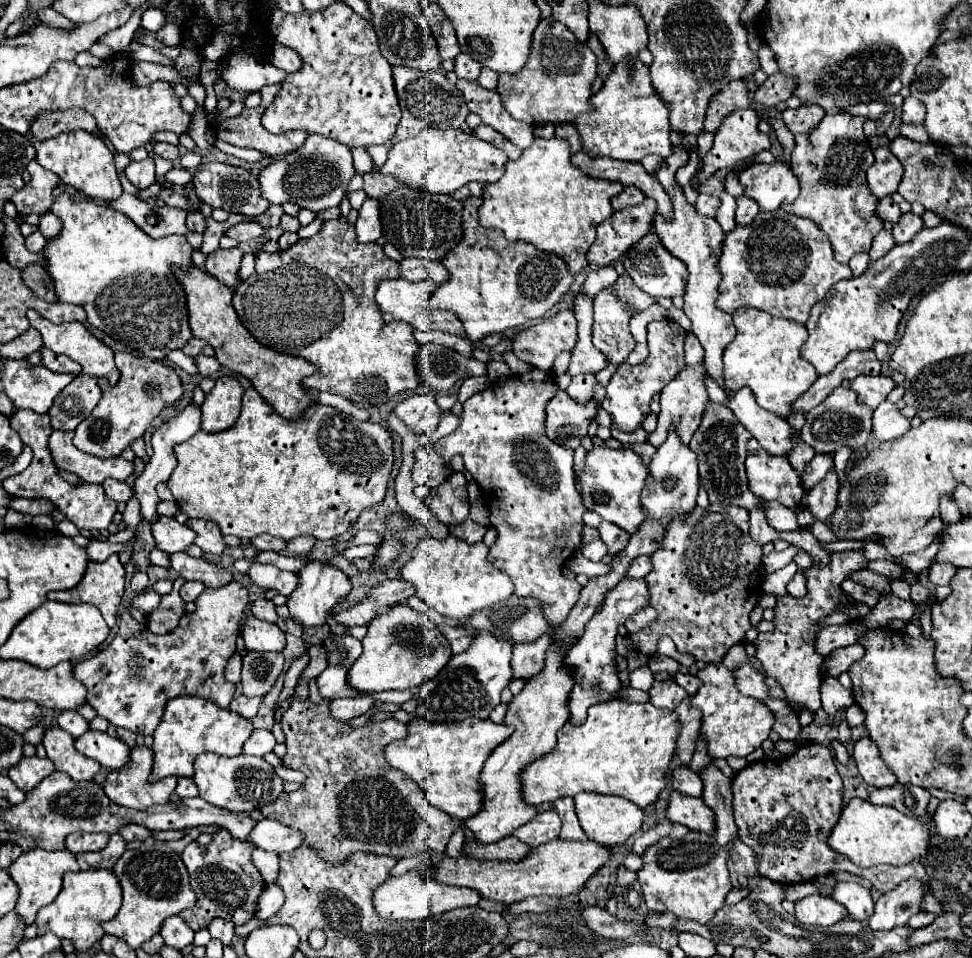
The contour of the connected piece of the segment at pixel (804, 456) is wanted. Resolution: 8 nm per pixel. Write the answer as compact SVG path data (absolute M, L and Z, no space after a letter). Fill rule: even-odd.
M800 442L798 446L794 446L794 450L790 450L788 460L790 460L790 464L794 466L794 470L802 476L804 466L812 460L812 456L814 456L814 454L816 454L816 452L814 452L810 446L806 446L804 442Z

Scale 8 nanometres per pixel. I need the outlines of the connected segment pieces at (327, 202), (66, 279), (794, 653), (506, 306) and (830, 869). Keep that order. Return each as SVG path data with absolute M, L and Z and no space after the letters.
M308 134L302 148L290 152L282 160L268 164L258 174L262 196L270 204L292 202L298 208L308 208L314 212L322 212L326 208L338 206L346 196L346 188L350 178L354 176L352 152L350 148L334 142L332 138L324 138L322 134Z
M68 194L58 196L51 210L62 218L64 230L56 240L46 244L44 254L48 264L46 270L54 278L56 296L62 302L82 306L88 314L88 322L94 328L114 336L114 340L130 346L132 350L140 352L150 360L162 360L168 354L168 350L182 348L192 338L192 330L188 324L186 294L174 274L174 266L178 266L180 270L192 268L194 248L186 242L184 236L172 234L154 240L122 212L108 206L96 206L94 202L76 204L70 200Z
M838 552L830 556L830 562L826 566L812 566L804 570L808 580L808 592L804 598L794 598L790 594L784 594L776 608L774 608L774 630L758 634L754 640L756 646L756 658L760 660L766 676L778 680L786 692L788 704L798 710L798 706L806 706L812 712L820 708L820 684L822 684L822 662L824 656L814 652L814 634L822 630L818 626L818 620L830 616L838 608L838 598L842 598L840 584L848 580L854 572L866 570L868 558L858 552Z
M468 196L462 200L462 242L446 254L444 260L440 260L450 278L438 286L438 290L430 296L430 308L432 310L452 310L458 314L460 322L466 328L466 334L470 340L482 340L488 334L506 332L508 328L522 326L530 320L542 318L550 308L554 308L570 290L570 284L574 282L574 276L568 272L564 258L558 258L558 254L546 254L544 250L538 250L530 246L528 242L508 242L502 234L502 230L484 230L478 224L478 208L482 204L482 198Z
M802 744L790 758L758 760L748 764L734 776L732 792L738 836L754 850L758 858L758 872L772 882L812 882L820 874L834 874L838 870L868 878L878 892L894 890L910 876L918 876L928 882L928 874L918 860L898 868L860 868L828 846L828 836L842 812L842 778L836 770L832 752L824 744Z

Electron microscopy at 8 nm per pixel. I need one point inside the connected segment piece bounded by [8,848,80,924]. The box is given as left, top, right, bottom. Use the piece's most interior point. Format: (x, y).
(38, 874)

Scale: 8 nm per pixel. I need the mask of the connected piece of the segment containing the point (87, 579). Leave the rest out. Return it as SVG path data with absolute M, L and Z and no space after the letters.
M118 554L104 562L88 562L88 570L78 586L66 592L50 592L48 600L68 602L68 604L94 604L106 624L112 628L116 624L116 612L124 594L126 570L118 560Z

